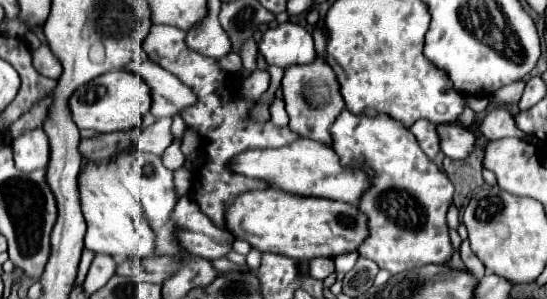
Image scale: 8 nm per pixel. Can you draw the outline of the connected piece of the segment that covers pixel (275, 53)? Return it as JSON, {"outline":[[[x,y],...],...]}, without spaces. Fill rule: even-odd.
{"outline":[[[291,21],[269,27],[263,33],[259,51],[263,53],[269,65],[277,65],[281,69],[289,65],[313,63],[317,57],[311,33],[305,27]]]}

